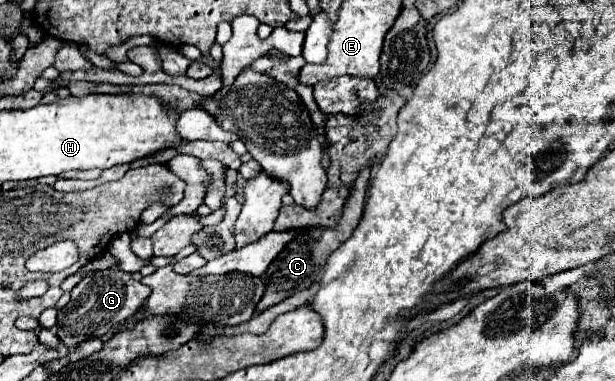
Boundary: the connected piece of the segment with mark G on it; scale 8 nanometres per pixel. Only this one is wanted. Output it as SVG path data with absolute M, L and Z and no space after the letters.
M117 267L95 271L75 285L75 289L71 291L69 303L59 311L57 321L61 327L57 327L57 337L69 349L87 339L101 337L109 333L113 327L117 327L119 323L123 323L125 319L129 319L131 315L135 315L137 309L147 301L149 293L151 293L151 287L143 285L141 281L135 281L129 273Z

